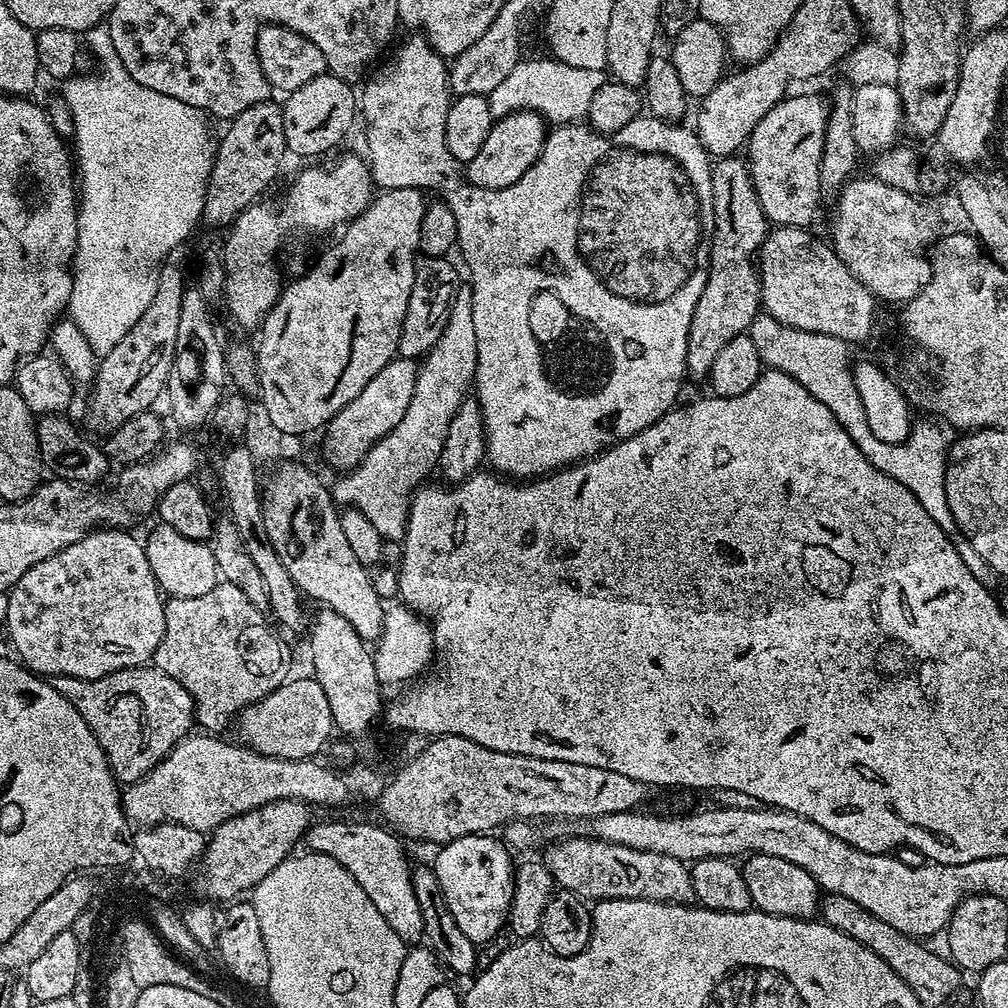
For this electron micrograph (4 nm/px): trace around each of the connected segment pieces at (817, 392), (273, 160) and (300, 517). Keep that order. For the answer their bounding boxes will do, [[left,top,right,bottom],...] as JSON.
[[746,310,956,532],[203,99,286,226],[262,462,385,642]]

